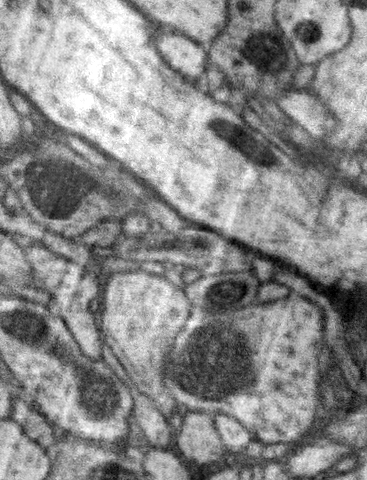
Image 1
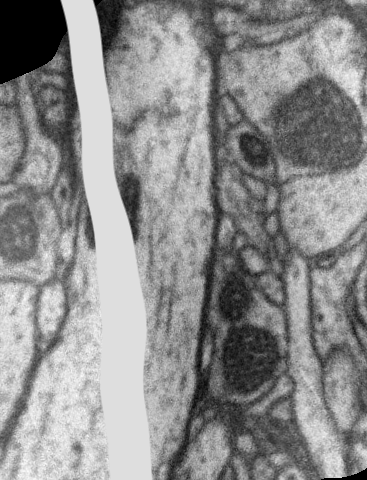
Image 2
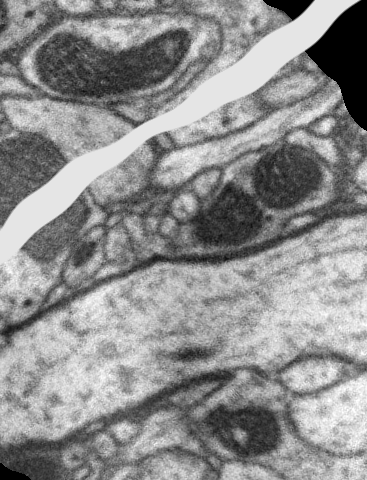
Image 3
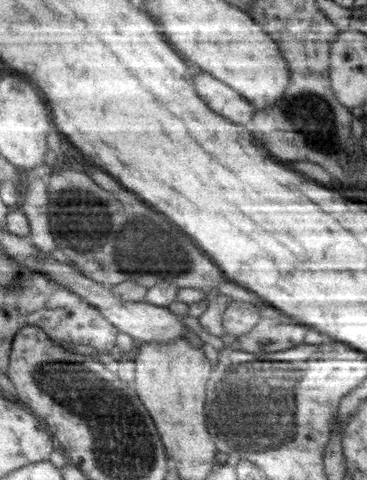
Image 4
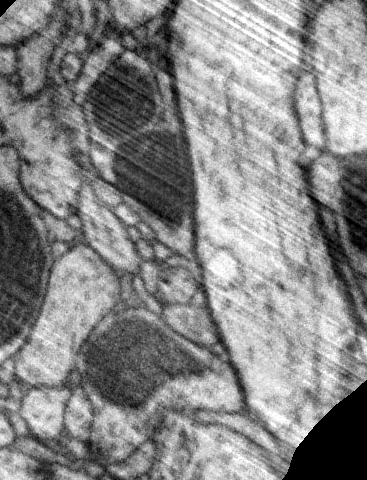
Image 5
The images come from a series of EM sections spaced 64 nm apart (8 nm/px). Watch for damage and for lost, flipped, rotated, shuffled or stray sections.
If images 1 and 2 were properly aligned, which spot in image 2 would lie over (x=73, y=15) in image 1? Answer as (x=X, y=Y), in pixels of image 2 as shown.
(x=66, y=425)

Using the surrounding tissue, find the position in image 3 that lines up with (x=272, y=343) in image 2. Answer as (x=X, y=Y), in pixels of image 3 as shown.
(x=259, y=162)

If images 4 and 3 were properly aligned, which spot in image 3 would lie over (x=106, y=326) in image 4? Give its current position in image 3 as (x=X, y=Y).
(x=190, y=139)

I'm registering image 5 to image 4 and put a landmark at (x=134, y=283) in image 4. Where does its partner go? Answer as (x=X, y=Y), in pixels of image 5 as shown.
(x=118, y=188)

